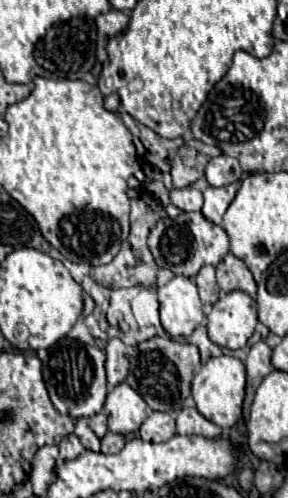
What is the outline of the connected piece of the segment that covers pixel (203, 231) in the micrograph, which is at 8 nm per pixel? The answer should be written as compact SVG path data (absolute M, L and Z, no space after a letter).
M182 211L176 219L164 217L150 231L148 247L154 255L158 267L170 269L174 275L196 277L202 265L218 265L228 253L228 235L222 227L208 221L202 213L186 213Z

